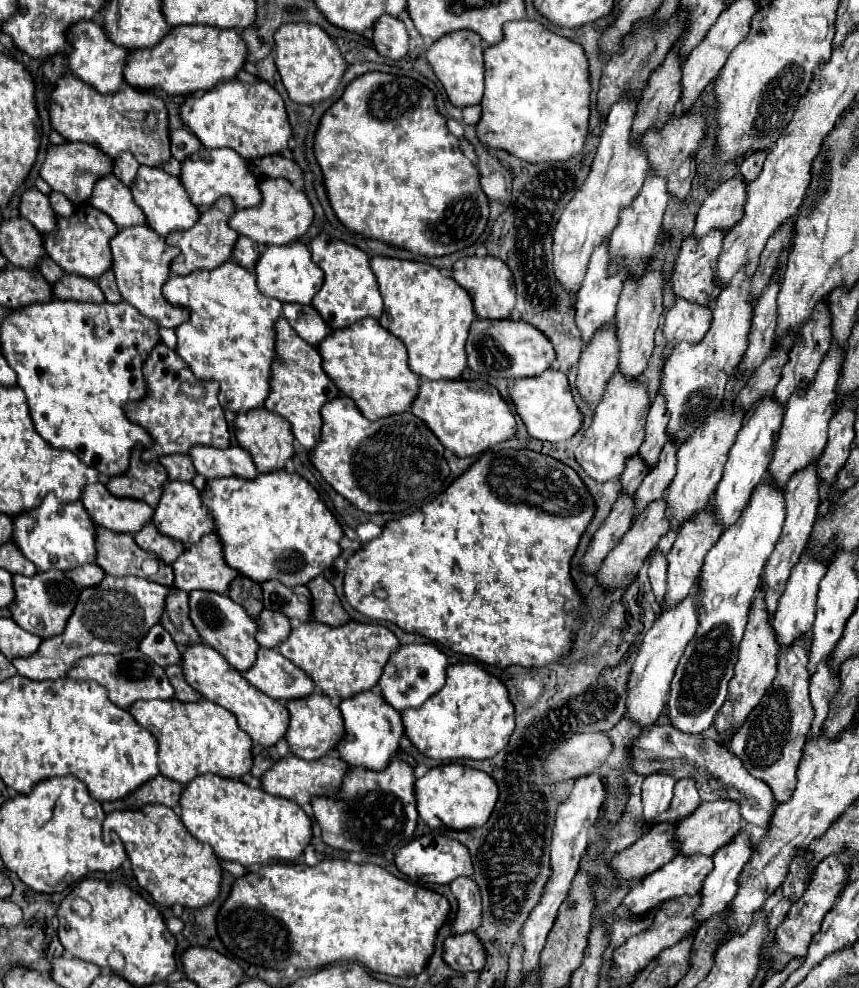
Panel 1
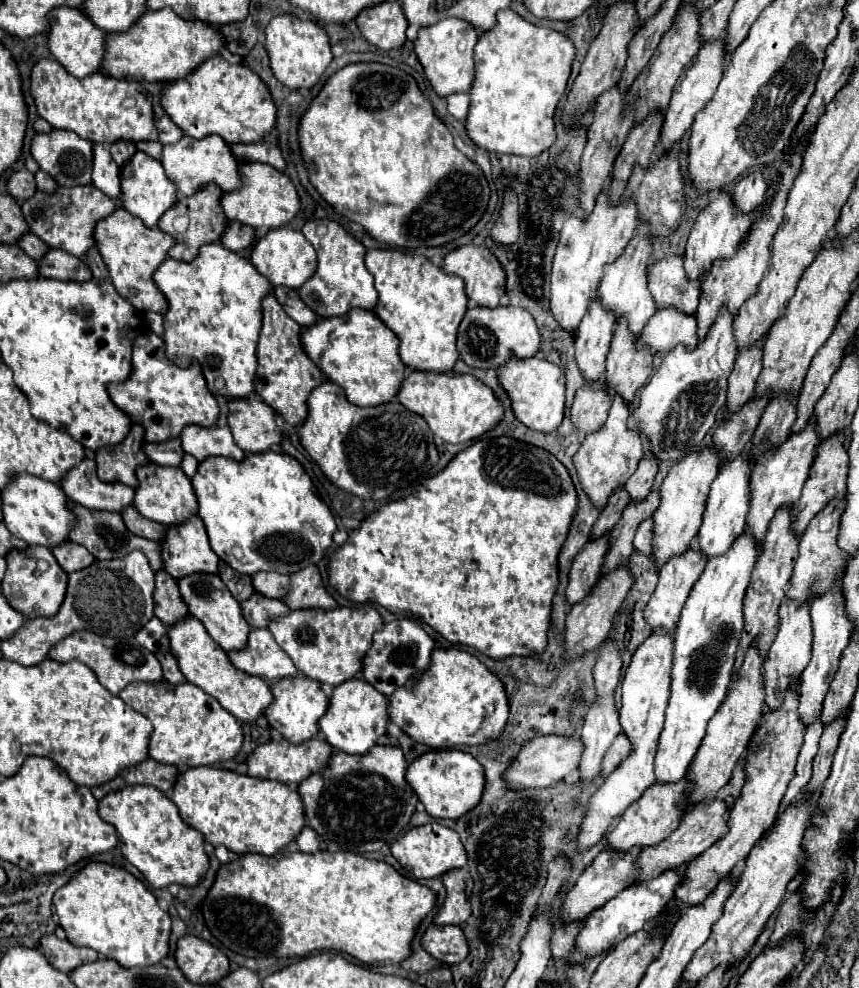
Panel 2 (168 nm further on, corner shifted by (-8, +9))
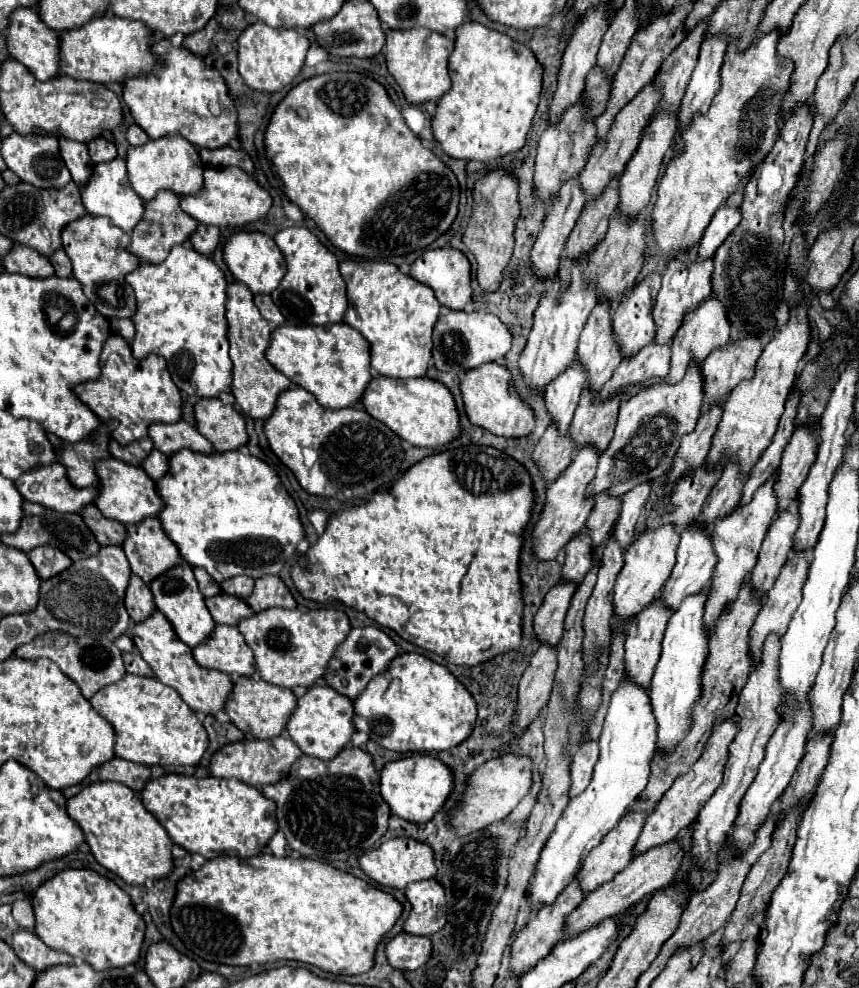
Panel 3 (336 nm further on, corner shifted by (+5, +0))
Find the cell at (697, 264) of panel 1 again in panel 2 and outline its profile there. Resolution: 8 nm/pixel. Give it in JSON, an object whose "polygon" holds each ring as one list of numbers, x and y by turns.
{"polygon":[[665,257,649,267,649,293,657,309,675,307,685,315,695,315,701,281,689,281,683,269,683,257]]}

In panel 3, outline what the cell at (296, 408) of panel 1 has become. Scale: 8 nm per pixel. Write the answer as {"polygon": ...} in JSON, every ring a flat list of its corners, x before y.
{"polygon":[[234,282,228,286,228,324,230,324,230,358,234,364,232,370,232,394,236,398,236,404,242,412,246,412,250,418,266,420,274,414,276,400,282,392,286,392,292,384,290,380,278,372,266,358,266,350,270,346,272,326,268,326,268,320,262,318,262,314,256,310,254,294,248,290,248,286]]}

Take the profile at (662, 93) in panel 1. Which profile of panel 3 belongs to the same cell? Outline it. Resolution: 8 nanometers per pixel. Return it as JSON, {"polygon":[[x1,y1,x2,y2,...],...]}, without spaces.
{"polygon":[[614,176,610,184,604,188,604,192,596,198,590,198,568,238,566,244,566,258,572,258,572,254,580,254,580,250,590,252,592,246,604,236,604,230,608,230,610,218,618,210,618,186,620,186,620,176]]}

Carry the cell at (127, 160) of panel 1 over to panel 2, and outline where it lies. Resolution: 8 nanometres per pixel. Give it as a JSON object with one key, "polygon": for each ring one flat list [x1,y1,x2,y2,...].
{"polygon":[[115,141,109,151,113,155,113,161,121,167,125,161,129,161,129,157,137,151,137,147,133,145,133,141]]}

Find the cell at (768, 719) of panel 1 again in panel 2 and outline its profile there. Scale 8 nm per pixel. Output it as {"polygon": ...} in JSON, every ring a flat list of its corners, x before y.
{"polygon":[[791,687,785,695,783,707,777,711,769,711,763,717,757,733,751,739,751,751,747,755,747,765,745,765,747,781,743,785,741,797,731,809,731,815,727,821,729,829,705,853,701,853,697,859,687,863,685,881,681,881,681,889,673,893,677,903,667,907,669,915,681,913,685,907,701,905,701,901,705,901,705,897,717,887,717,883,731,875,733,867,749,855,749,849,753,849,753,845,757,845,763,833,773,825,777,809,779,809,779,801,783,799,787,785,795,775,795,761,797,761,799,749,803,745,803,735,805,735,805,727,801,725,799,713,797,713,797,703,799,703,799,693,795,691,795,687]]}

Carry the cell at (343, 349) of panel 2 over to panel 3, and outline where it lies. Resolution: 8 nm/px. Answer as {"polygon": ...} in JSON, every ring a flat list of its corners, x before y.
{"polygon":[[340,322,340,324,328,324,328,326,290,326,284,324,274,330,272,334,272,346,268,348,268,360,272,360,284,376,288,376,296,386,308,390,316,396,316,400,330,410,350,408,360,404,368,384,372,382,370,372,370,344,368,340,354,330,352,326]]}

